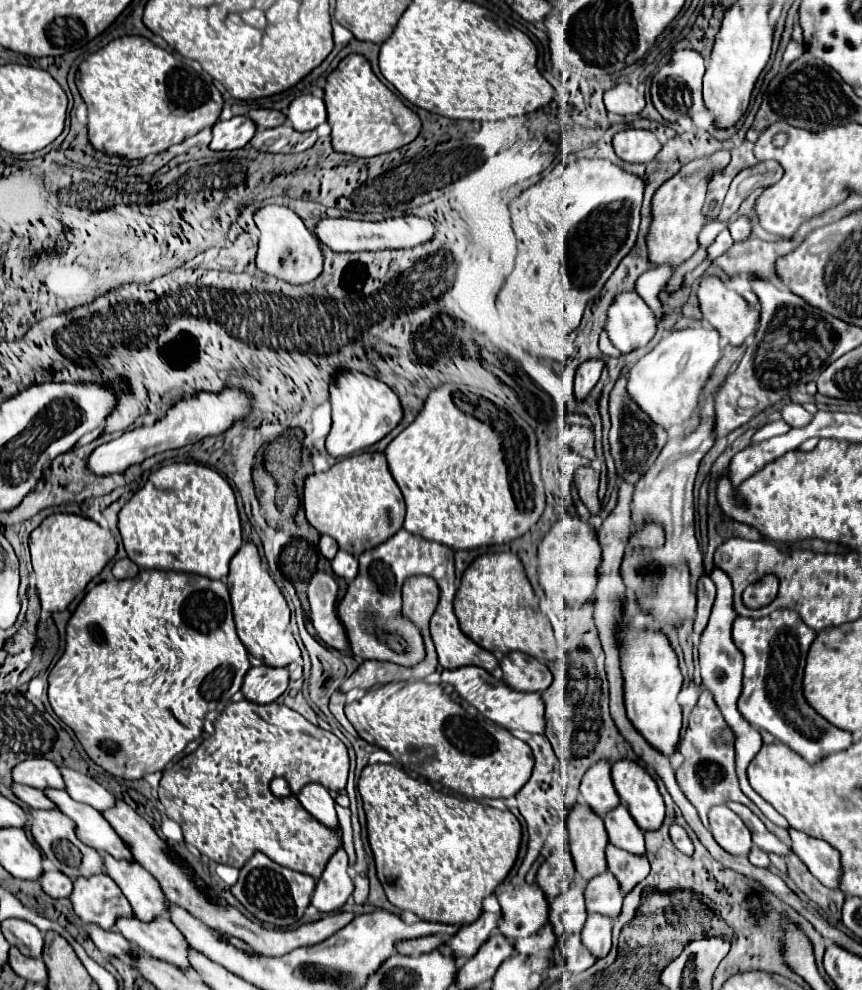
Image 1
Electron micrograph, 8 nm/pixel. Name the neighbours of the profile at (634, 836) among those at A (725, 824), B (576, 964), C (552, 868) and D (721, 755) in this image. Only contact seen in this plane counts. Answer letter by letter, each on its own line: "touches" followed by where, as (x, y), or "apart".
A: apart
B: apart
C: apart
D: apart

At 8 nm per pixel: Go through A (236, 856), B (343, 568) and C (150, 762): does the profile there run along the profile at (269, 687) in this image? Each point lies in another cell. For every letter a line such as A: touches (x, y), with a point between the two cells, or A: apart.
A: touches (258, 702)
B: apart
C: touches (244, 677)

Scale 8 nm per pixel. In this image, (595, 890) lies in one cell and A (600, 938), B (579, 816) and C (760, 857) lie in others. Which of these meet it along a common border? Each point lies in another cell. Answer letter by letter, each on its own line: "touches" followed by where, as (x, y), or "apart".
A: touches (601, 913)
B: touches (596, 875)
C: apart

